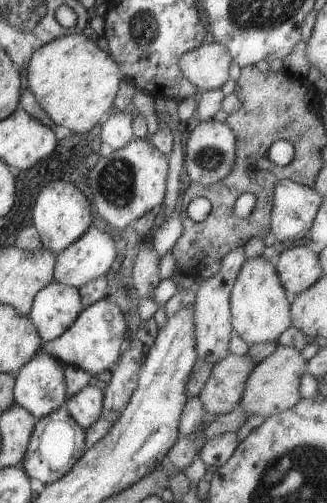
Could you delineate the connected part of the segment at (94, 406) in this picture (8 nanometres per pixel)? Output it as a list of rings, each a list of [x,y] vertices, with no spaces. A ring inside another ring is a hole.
[[[86,384],[65,400],[64,407],[70,417],[86,429],[99,418],[103,410],[103,395],[103,390],[97,386]]]

